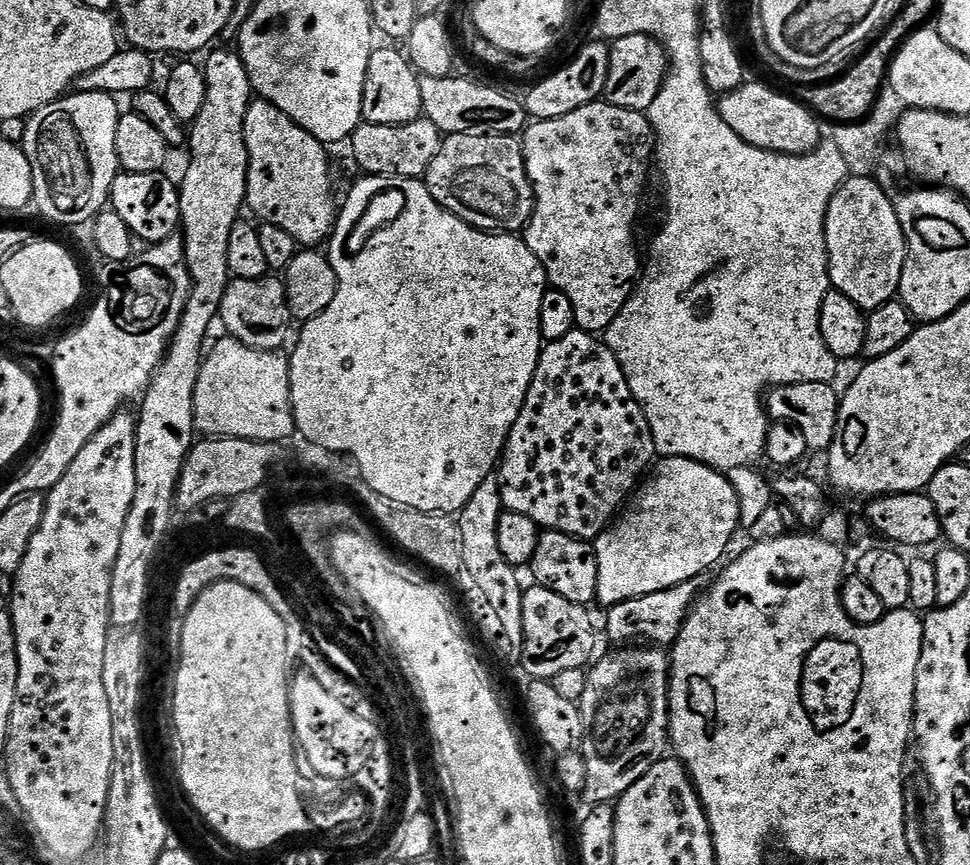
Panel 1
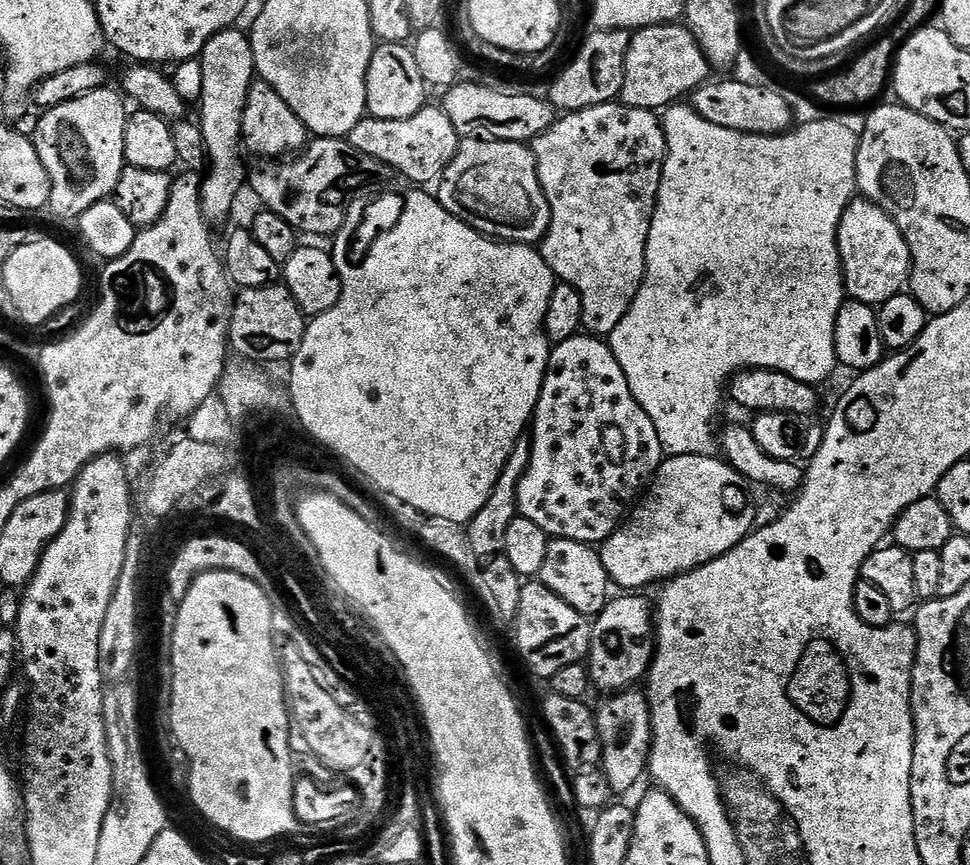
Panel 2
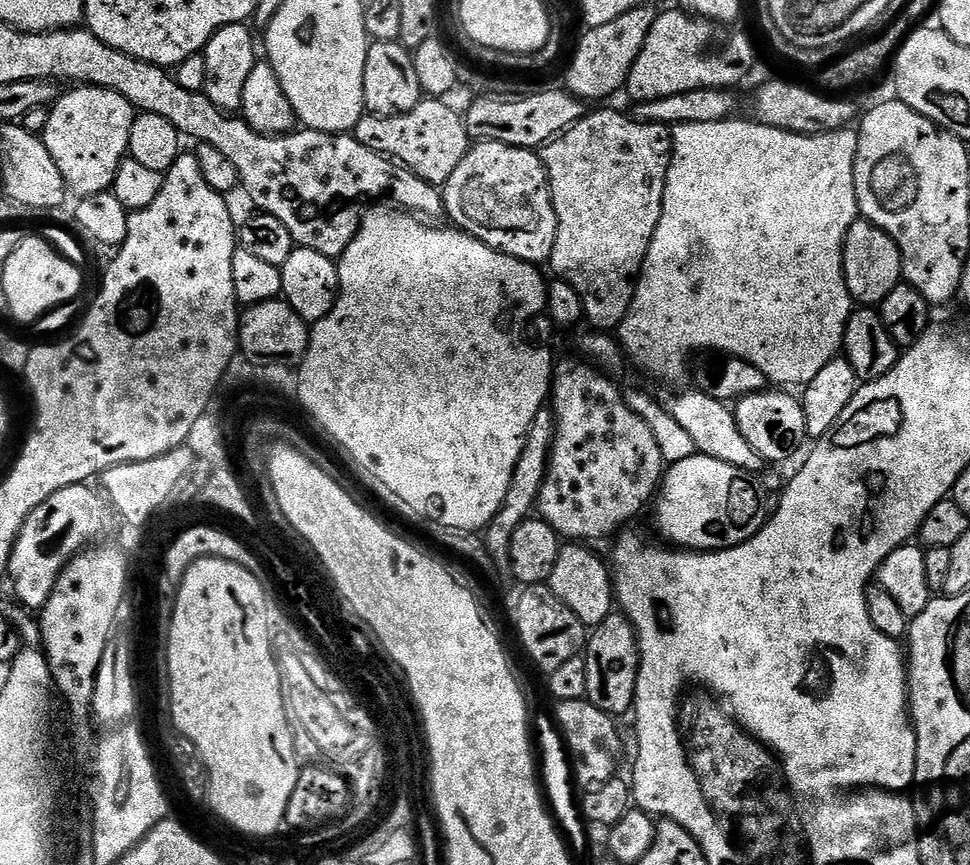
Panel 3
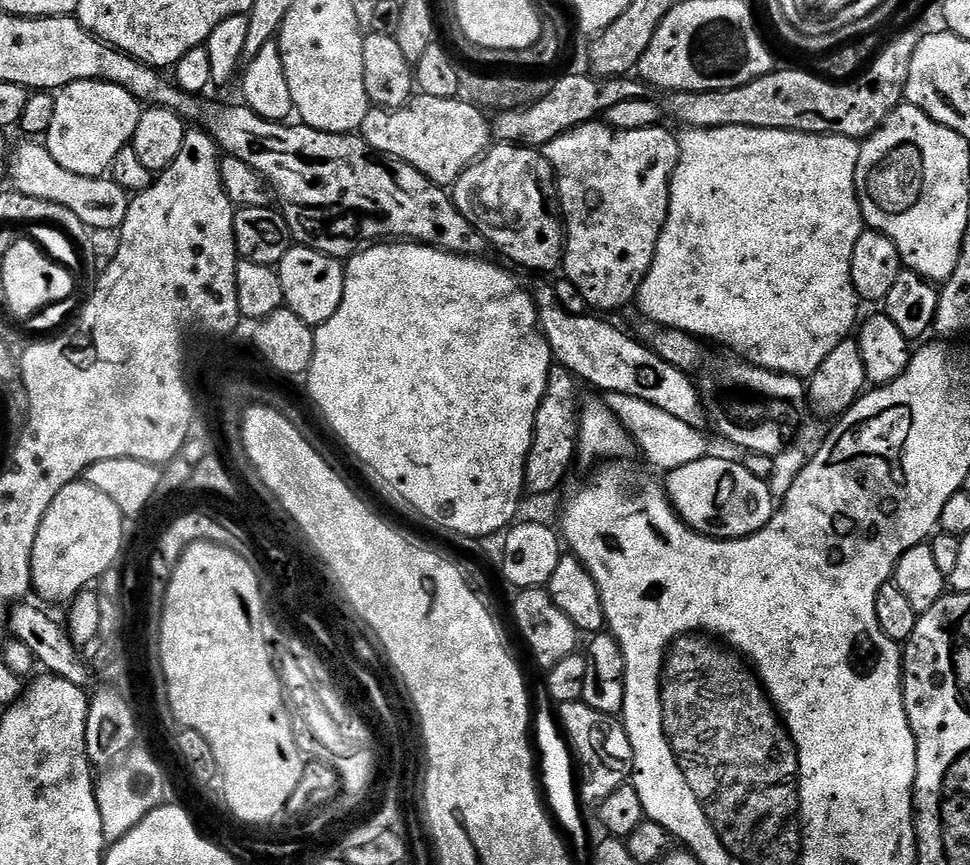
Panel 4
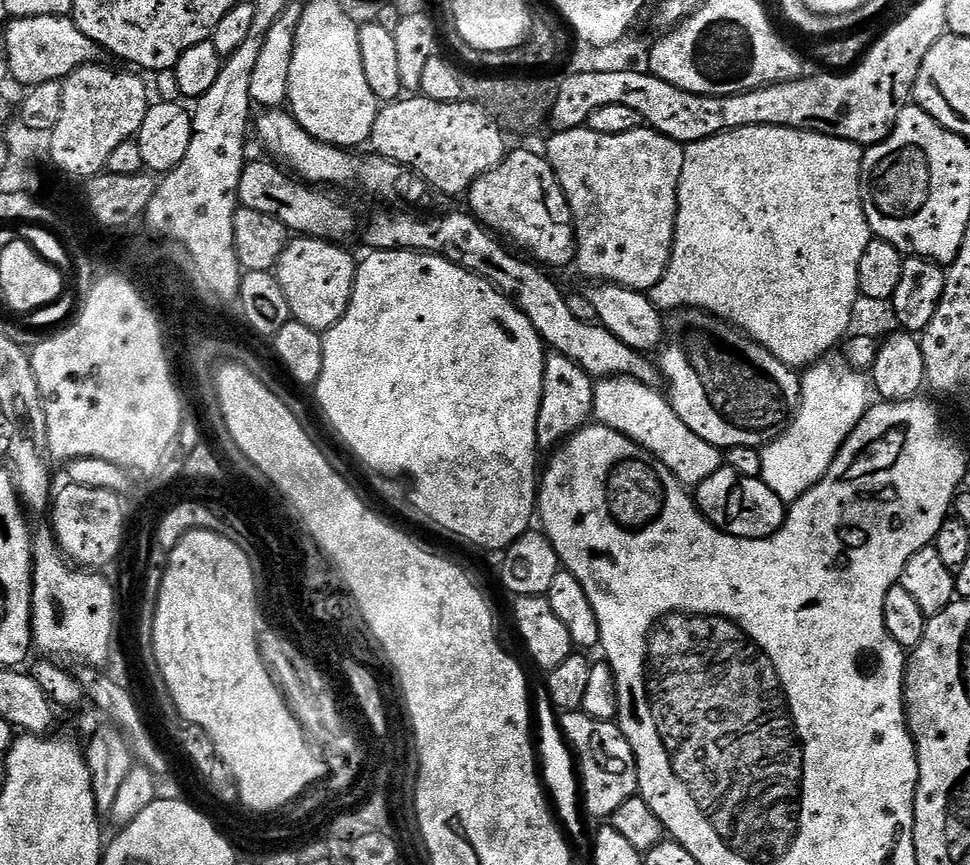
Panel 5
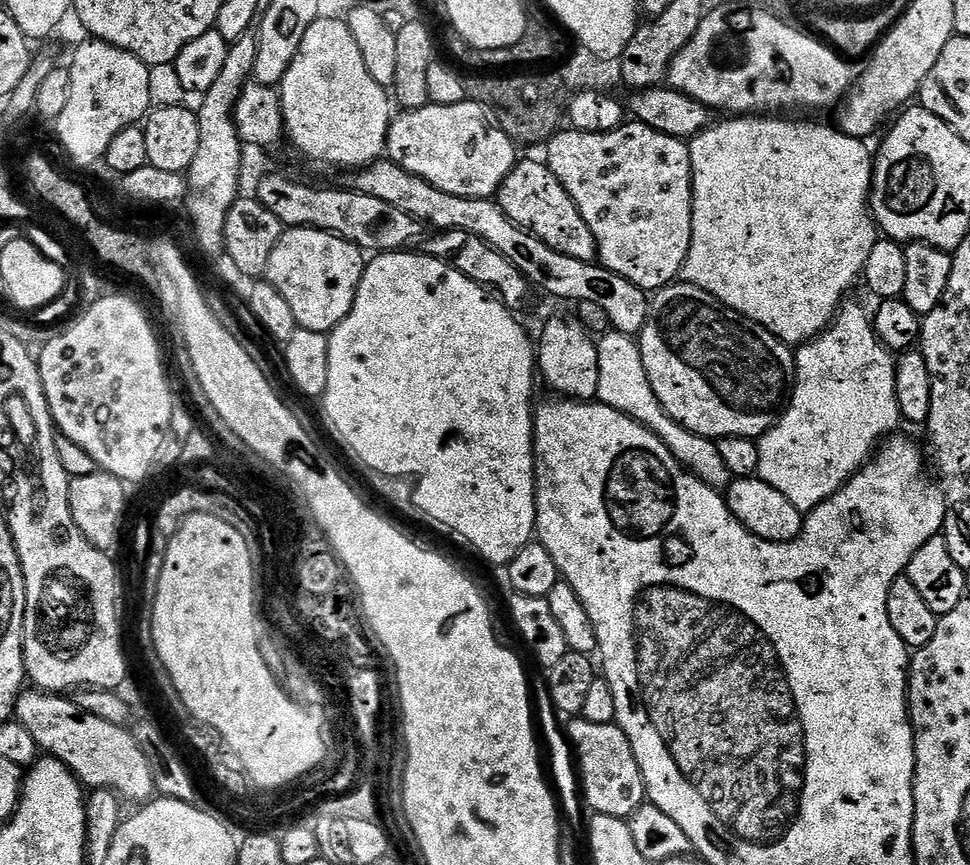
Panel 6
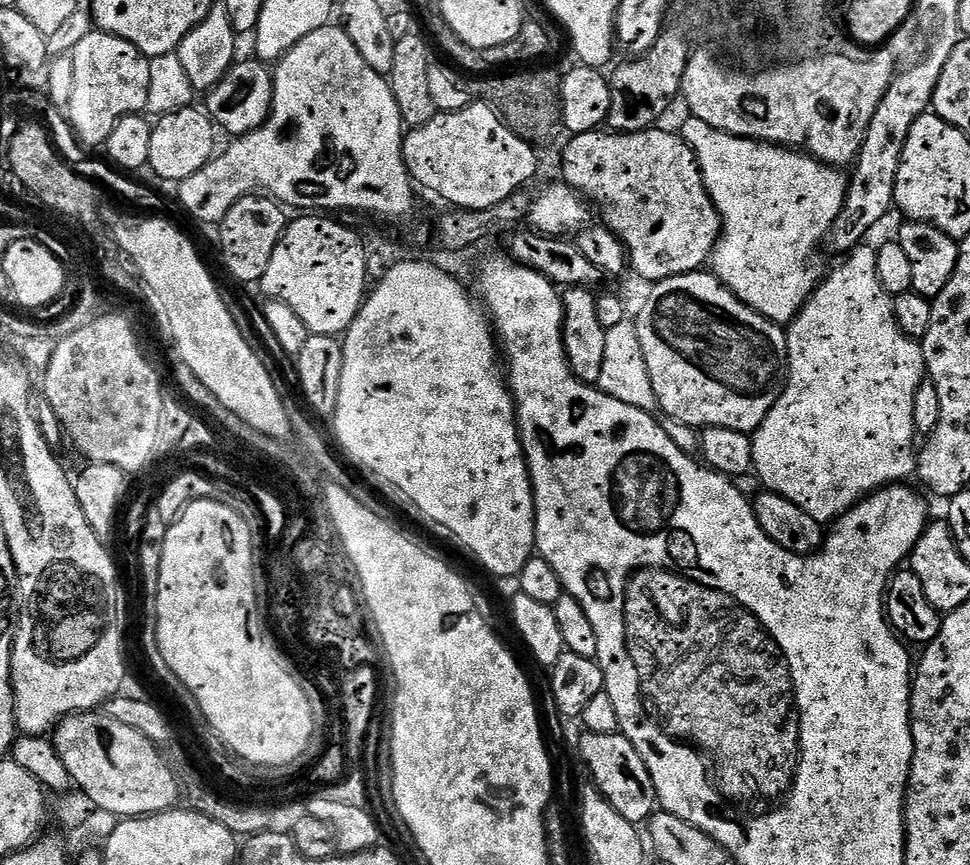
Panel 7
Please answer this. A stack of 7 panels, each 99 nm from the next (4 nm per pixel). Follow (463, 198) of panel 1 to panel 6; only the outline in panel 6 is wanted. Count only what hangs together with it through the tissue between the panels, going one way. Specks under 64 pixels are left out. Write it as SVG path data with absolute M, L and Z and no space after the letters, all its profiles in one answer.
M521 159L512 168L512 173L502 182L499 192L494 197L500 209L519 228L527 228L535 234L550 250L558 250L558 254L566 254L566 258L578 258L578 262L593 262L597 259L594 234L590 234L590 226L578 214L578 206L566 194L562 182L548 169L547 163L540 160Z

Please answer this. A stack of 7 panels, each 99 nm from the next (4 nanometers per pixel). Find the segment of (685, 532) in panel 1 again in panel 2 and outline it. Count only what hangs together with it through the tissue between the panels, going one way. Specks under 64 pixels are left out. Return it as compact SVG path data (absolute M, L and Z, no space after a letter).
M715 455L668 456L661 460L660 469L652 477L642 499L631 509L630 515L611 538L599 545L602 566L606 566L609 581L615 587L617 584L620 590L644 590L640 588L655 580L667 582L673 576L692 572L726 554L754 530L757 505L752 502L751 490L747 478Z

